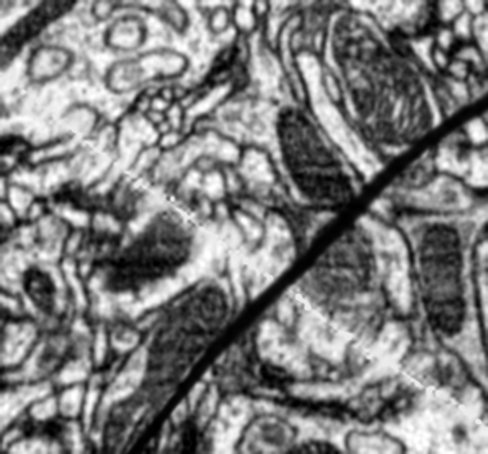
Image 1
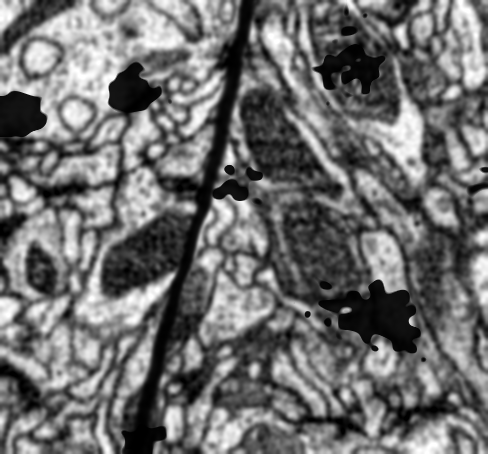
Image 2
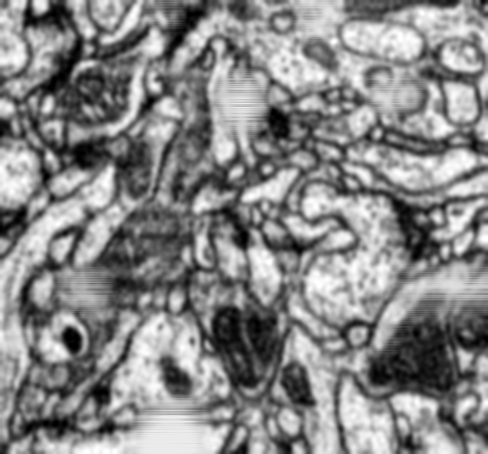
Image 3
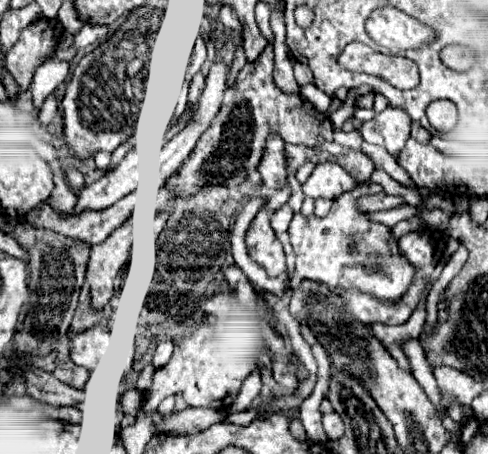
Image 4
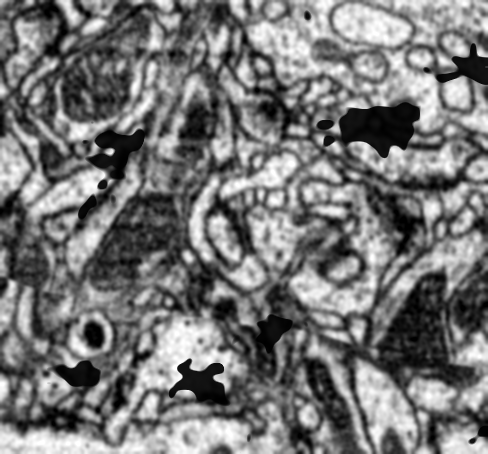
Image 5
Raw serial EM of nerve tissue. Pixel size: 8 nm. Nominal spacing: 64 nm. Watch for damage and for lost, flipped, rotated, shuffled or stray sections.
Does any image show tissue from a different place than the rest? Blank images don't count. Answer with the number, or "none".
none

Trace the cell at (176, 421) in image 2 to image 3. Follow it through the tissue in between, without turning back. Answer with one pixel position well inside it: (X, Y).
(291, 422)

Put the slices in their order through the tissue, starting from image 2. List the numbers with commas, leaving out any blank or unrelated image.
2, 1, 4, 5, 3

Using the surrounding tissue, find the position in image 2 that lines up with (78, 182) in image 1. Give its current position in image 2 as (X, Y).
(85, 180)

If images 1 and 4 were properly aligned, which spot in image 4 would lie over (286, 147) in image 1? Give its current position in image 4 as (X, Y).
(250, 139)

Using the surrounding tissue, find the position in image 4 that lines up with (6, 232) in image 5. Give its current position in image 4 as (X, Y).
(33, 246)

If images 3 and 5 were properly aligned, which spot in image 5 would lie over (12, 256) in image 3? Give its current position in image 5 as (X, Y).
(6, 246)

